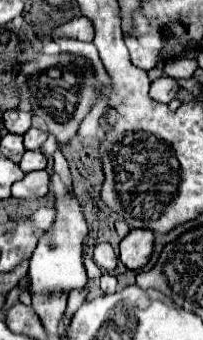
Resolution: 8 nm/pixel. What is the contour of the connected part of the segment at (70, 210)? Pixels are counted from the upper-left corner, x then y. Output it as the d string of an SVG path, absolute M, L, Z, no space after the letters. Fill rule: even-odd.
M65 191L55 199L57 219L49 231L39 239L31 259L29 259L29 285L23 289L29 295L69 295L71 291L81 291L87 287L87 271L83 265L83 249L89 237L89 223L79 205L79 197L73 191Z

